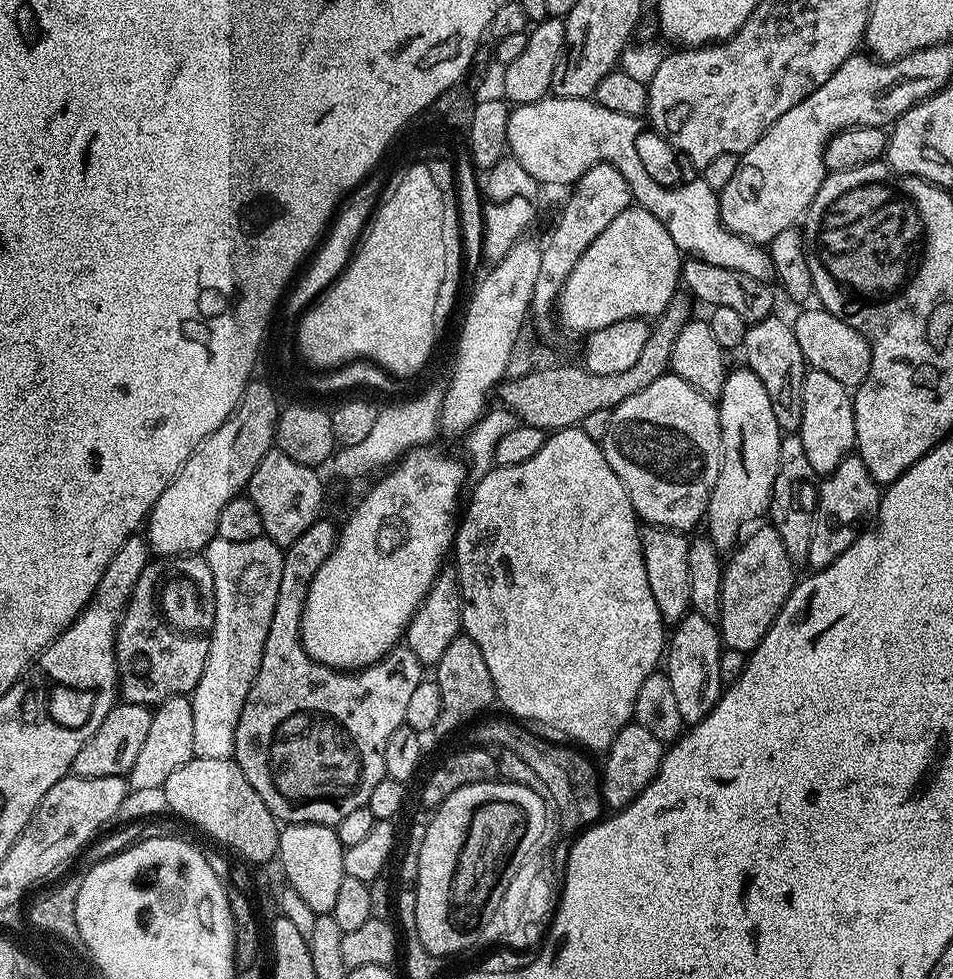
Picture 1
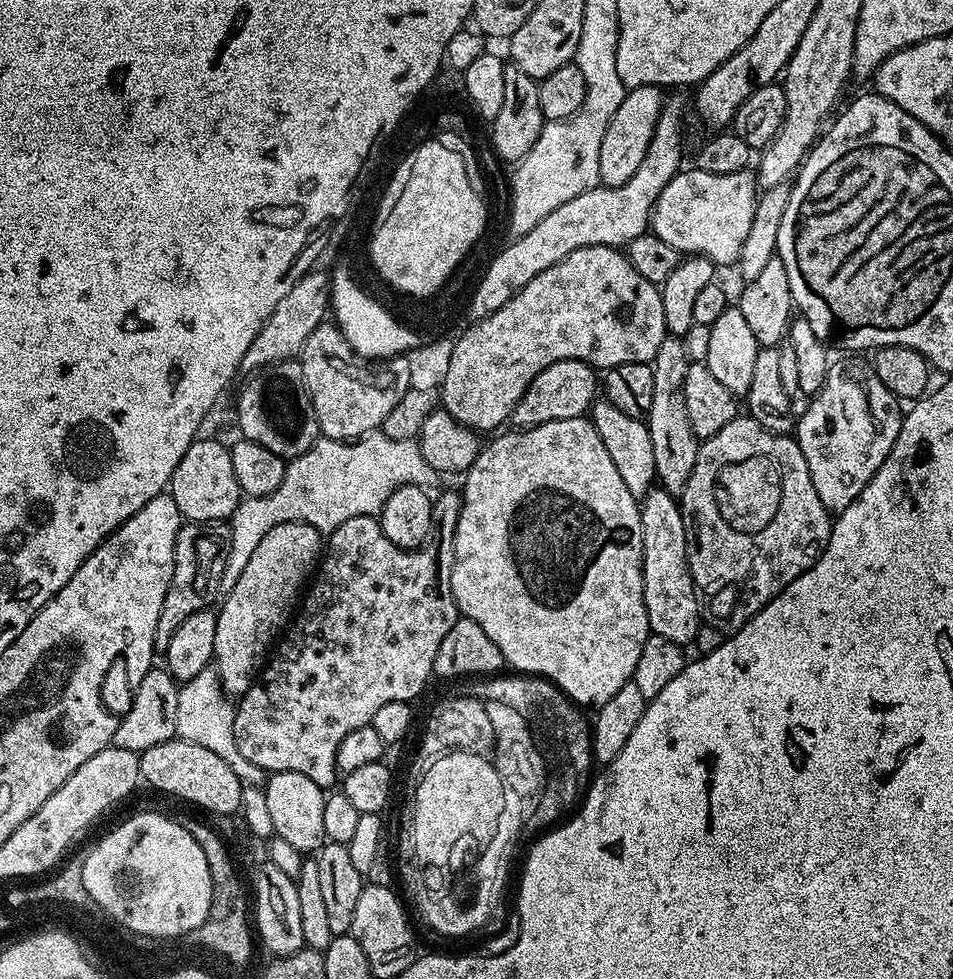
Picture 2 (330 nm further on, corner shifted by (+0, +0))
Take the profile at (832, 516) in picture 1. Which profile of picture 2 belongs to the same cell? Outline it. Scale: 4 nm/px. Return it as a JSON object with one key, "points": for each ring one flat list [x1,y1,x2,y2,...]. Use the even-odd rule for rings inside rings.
{"points":[[840,360,829,363,828,377,821,388,811,397,808,409,799,413,794,424,794,439,806,458,806,466,810,466,810,482,814,482,814,490,818,490,818,498,822,498,822,506,826,506,829,514,839,514,862,494,862,490,874,478,878,466,886,462,890,450,900,433,902,404,896,395,876,376,871,363,865,360]]}

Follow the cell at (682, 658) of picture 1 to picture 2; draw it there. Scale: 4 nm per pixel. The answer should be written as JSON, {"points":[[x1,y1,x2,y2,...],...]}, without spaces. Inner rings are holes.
{"points":[[653,486,640,504,642,518,642,578,644,605,651,635,670,638,670,642,688,646,695,641,702,623,700,601,688,565,690,528,677,497,664,487]]}

